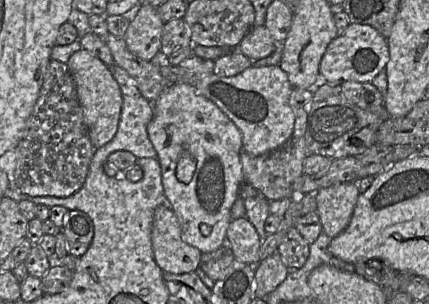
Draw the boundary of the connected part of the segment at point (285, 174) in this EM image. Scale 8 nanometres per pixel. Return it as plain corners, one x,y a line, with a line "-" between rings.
293,89
289,104
295,115
294,129
290,139
282,147
261,156
253,156
245,151
241,152
244,183
258,190
269,201
291,198
294,183
303,175
303,163
308,155
305,134
312,99
313,89

